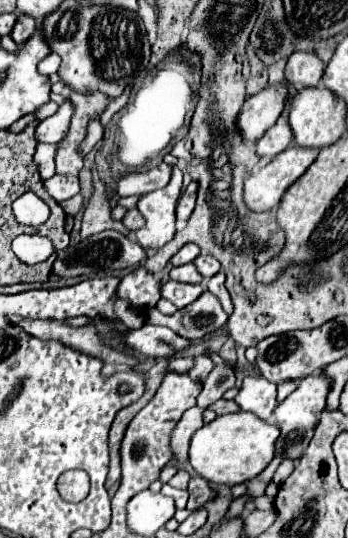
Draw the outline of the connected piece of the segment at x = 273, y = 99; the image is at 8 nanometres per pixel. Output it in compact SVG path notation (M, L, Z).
M268 85L256 97L248 97L238 113L238 129L242 141L256 143L262 133L266 133L266 129L278 121L286 97L288 93L284 85Z

